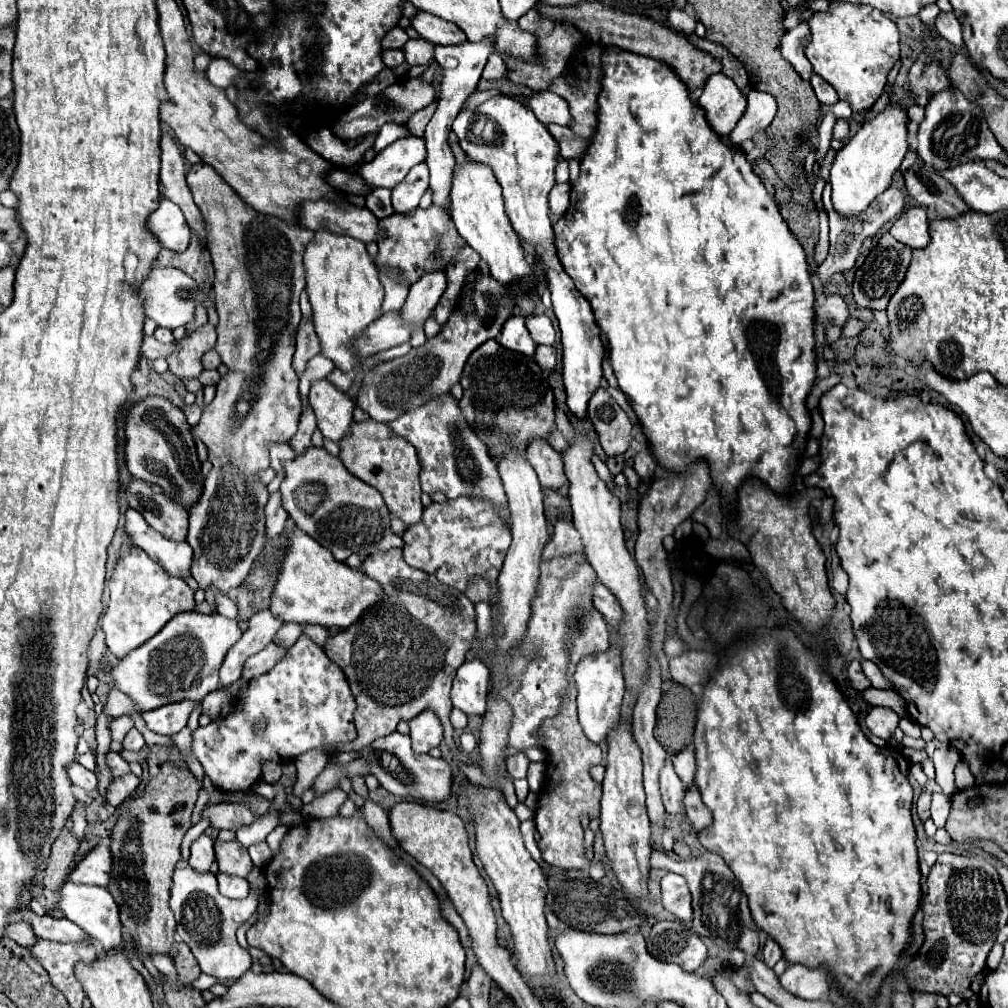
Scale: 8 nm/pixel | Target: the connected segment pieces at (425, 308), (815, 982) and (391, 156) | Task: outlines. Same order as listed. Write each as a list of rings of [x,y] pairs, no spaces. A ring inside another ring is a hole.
[[[435,269],[427,271],[417,283],[409,287],[409,297],[401,307],[401,313],[405,321],[415,325],[415,331],[411,335],[413,347],[421,347],[427,341],[423,333],[423,323],[433,315],[433,309],[445,291],[445,285],[445,269]]]
[[[789,965],[779,977],[783,989],[801,999],[823,999],[829,995],[829,975],[825,969],[809,969],[803,965]]]
[[[421,137],[397,139],[395,143],[385,147],[373,161],[365,163],[359,173],[369,185],[393,189],[405,179],[411,167],[425,161],[425,155],[427,151]]]

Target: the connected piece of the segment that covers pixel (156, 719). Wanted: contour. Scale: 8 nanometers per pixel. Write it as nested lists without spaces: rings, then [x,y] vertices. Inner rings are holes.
[[[185,700],[168,705],[163,705],[163,709],[151,709],[147,713],[141,713],[145,725],[159,735],[175,735],[187,725],[187,717],[193,711],[197,703]]]

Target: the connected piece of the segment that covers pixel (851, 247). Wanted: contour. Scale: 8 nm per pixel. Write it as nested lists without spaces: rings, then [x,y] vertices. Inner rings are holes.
[[[826,183],[823,193],[822,201],[825,209],[828,213],[829,225],[831,225],[831,247],[829,247],[829,255],[827,259],[819,265],[819,271],[817,271],[817,277],[819,281],[825,285],[829,283],[829,279],[839,273],[839,271],[845,271],[845,269],[851,269],[855,265],[855,259],[859,255],[859,249],[863,245],[863,241],[867,237],[871,237],[873,233],[877,233],[887,221],[899,217],[903,211],[905,211],[905,205],[907,205],[907,195],[903,195],[901,189],[897,187],[889,187],[885,193],[881,193],[875,201],[871,201],[871,207],[867,207],[863,213],[859,213],[859,217],[851,217],[851,221],[843,221],[843,217],[839,217],[832,206],[831,201],[831,185]]]

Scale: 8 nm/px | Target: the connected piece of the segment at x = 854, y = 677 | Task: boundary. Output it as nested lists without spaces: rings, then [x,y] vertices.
[[[851,661],[849,667],[847,667],[847,679],[849,679],[849,685],[857,691],[863,691],[869,687],[869,681],[865,679],[863,671],[861,671],[861,663],[859,661]]]

